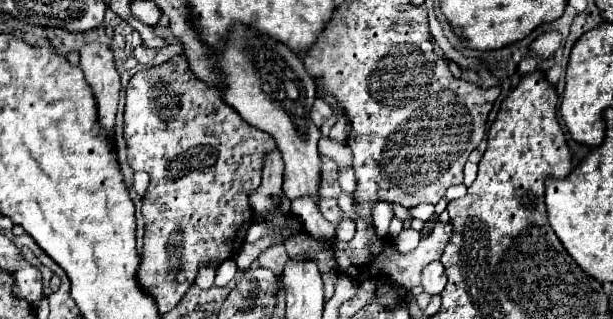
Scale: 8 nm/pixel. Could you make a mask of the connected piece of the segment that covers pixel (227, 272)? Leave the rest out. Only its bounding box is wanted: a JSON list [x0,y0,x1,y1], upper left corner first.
[214,259,238,287]

